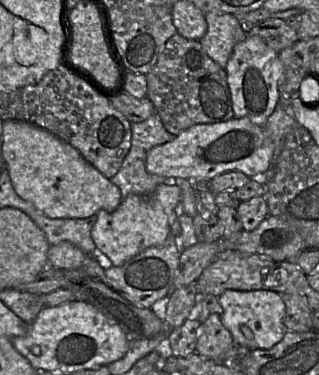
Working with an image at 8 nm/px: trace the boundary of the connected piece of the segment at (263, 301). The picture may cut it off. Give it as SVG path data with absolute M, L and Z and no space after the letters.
M225 290L218 296L218 301L223 308L221 322L231 333L236 346L250 351L270 349L288 331L284 325L285 303L280 293L270 290Z

